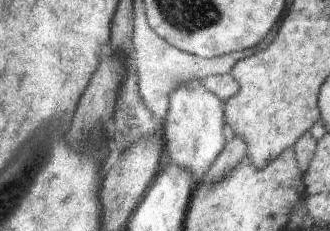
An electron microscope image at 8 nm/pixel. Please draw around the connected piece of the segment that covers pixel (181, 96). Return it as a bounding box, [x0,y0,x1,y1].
[161,77,224,178]

